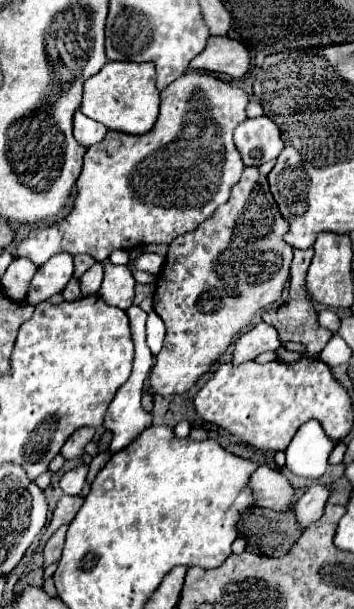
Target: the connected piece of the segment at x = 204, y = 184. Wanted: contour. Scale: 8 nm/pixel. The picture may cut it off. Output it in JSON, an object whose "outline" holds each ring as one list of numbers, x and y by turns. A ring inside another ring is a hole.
{"outline":[[183,74,161,92,161,112,155,126,147,134,133,136,125,132,107,132,97,146,87,148,83,170,77,178,79,194,75,200,75,210,71,210,71,214,59,224,43,226,29,234,29,238,17,246,17,256,33,260,37,266,45,264,59,252,69,252,73,256,89,254,101,262,109,258,113,250,133,250,145,244,169,244,187,230,197,228,213,214,217,206,227,202,231,186,241,178,245,166,233,144,233,130,247,118,247,104,247,92,231,86,229,82,209,74],[111,138,119,140,119,148,117,152,107,154,105,146]]}

